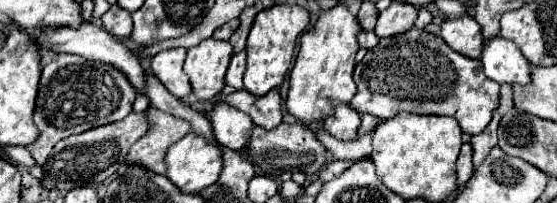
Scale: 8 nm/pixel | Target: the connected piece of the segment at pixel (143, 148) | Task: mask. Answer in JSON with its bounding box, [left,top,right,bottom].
[125,106,189,174]

